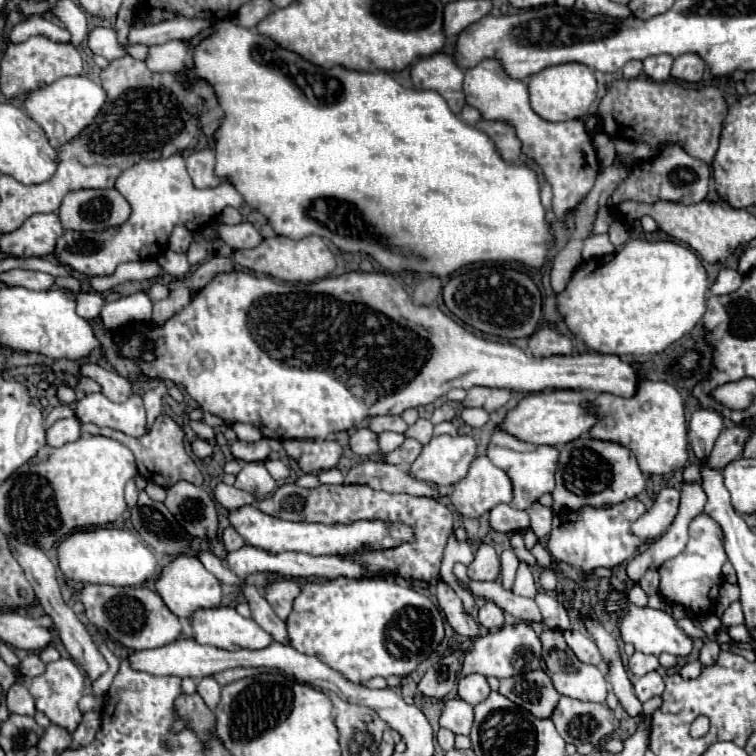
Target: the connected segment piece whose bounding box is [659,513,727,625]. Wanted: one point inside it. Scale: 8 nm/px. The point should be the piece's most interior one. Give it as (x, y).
(692, 579)

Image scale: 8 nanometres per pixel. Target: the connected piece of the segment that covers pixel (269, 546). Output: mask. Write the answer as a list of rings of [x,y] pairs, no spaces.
[[[255,503],[229,511],[229,523],[245,539],[247,545],[263,549],[273,555],[285,553],[285,551],[299,551],[299,553],[309,553],[309,555],[345,555],[345,553],[359,551],[361,547],[389,549],[389,547],[401,545],[403,541],[411,541],[413,537],[407,525],[395,525],[395,523],[383,523],[383,521],[359,521],[351,525],[333,525],[333,527],[321,525],[321,523],[283,521],[283,519],[263,513]]]

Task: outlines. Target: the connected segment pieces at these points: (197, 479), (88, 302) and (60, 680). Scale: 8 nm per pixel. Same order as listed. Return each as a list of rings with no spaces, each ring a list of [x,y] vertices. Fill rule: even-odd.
[[[167,415],[157,417],[157,421],[153,423],[151,431],[145,433],[145,435],[141,435],[141,437],[129,437],[129,435],[119,433],[119,431],[115,431],[115,429],[97,427],[97,425],[91,425],[91,423],[83,425],[83,433],[87,433],[87,435],[111,437],[111,439],[127,445],[127,447],[133,451],[133,455],[135,455],[139,473],[141,473],[145,479],[149,479],[149,481],[165,481],[165,483],[157,483],[157,485],[161,485],[161,487],[165,487],[165,489],[171,487],[171,485],[175,485],[175,483],[181,481],[181,479],[183,479],[183,481],[191,481],[193,485],[201,485],[201,483],[203,483],[201,471],[197,469],[195,461],[191,459],[191,455],[187,453],[187,449],[185,449],[185,445],[183,445],[183,431],[181,431],[181,427],[179,427],[171,417],[167,417]]]
[[[83,293],[77,297],[77,313],[81,317],[87,317],[89,321],[99,317],[101,307],[103,307],[103,297],[99,293]]]
[[[59,659],[59,661],[47,663],[45,673],[31,679],[29,693],[35,697],[37,711],[45,713],[51,723],[55,723],[59,727],[65,727],[69,733],[73,733],[83,719],[83,715],[77,707],[77,703],[81,699],[81,693],[83,693],[83,687],[85,687],[85,677],[81,675],[79,667],[71,659]]]

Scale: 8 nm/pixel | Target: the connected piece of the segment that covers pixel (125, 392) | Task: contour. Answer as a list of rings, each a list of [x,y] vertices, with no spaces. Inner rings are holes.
[[[85,363],[85,365],[81,365],[79,373],[81,373],[81,377],[95,379],[103,387],[103,393],[107,395],[107,399],[111,399],[115,403],[125,401],[129,397],[129,393],[131,393],[131,383],[125,377],[121,377],[119,373],[107,371],[101,365]]]

